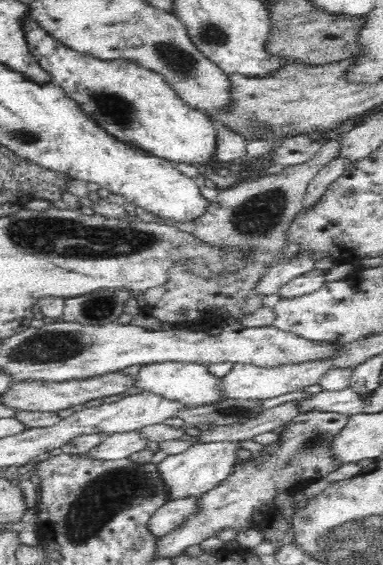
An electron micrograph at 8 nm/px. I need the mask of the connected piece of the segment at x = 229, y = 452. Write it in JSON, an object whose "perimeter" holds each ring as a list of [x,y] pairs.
{"perimeter":[[[227,440],[190,445],[182,453],[167,456],[158,466],[167,486],[171,487],[171,499],[189,496],[201,497],[215,487],[219,487],[223,481],[233,476],[243,462],[239,458],[239,451],[243,451],[243,449],[245,449],[245,440]]]}

